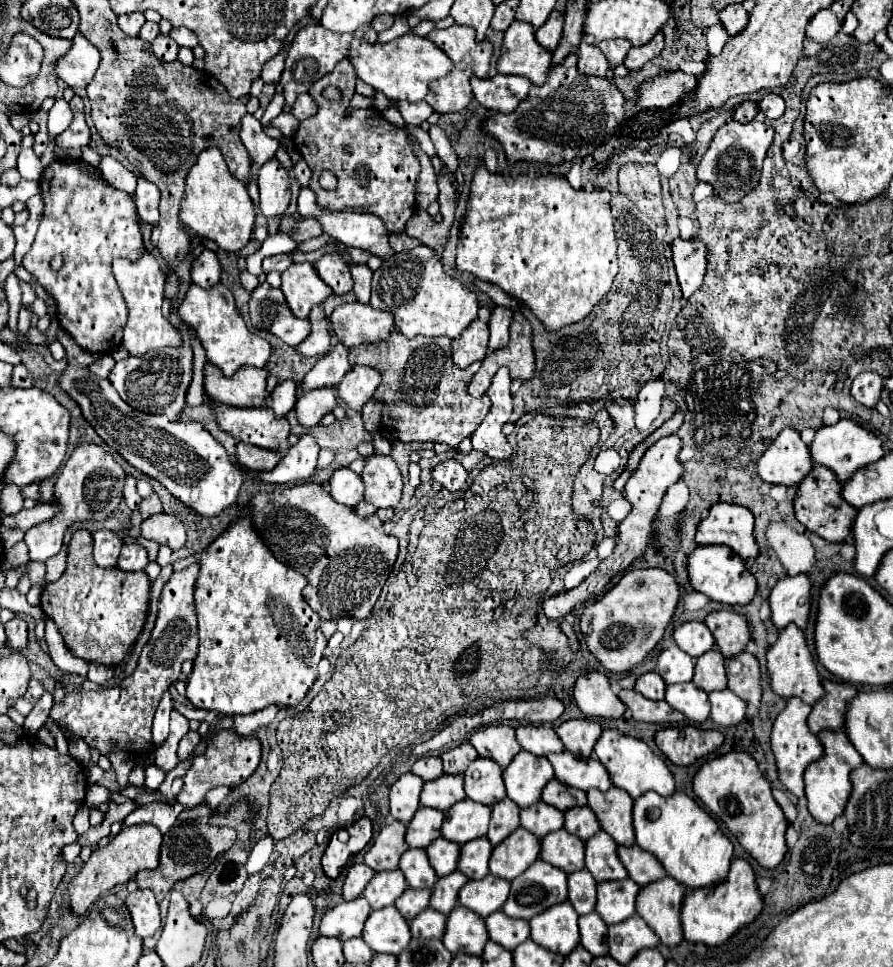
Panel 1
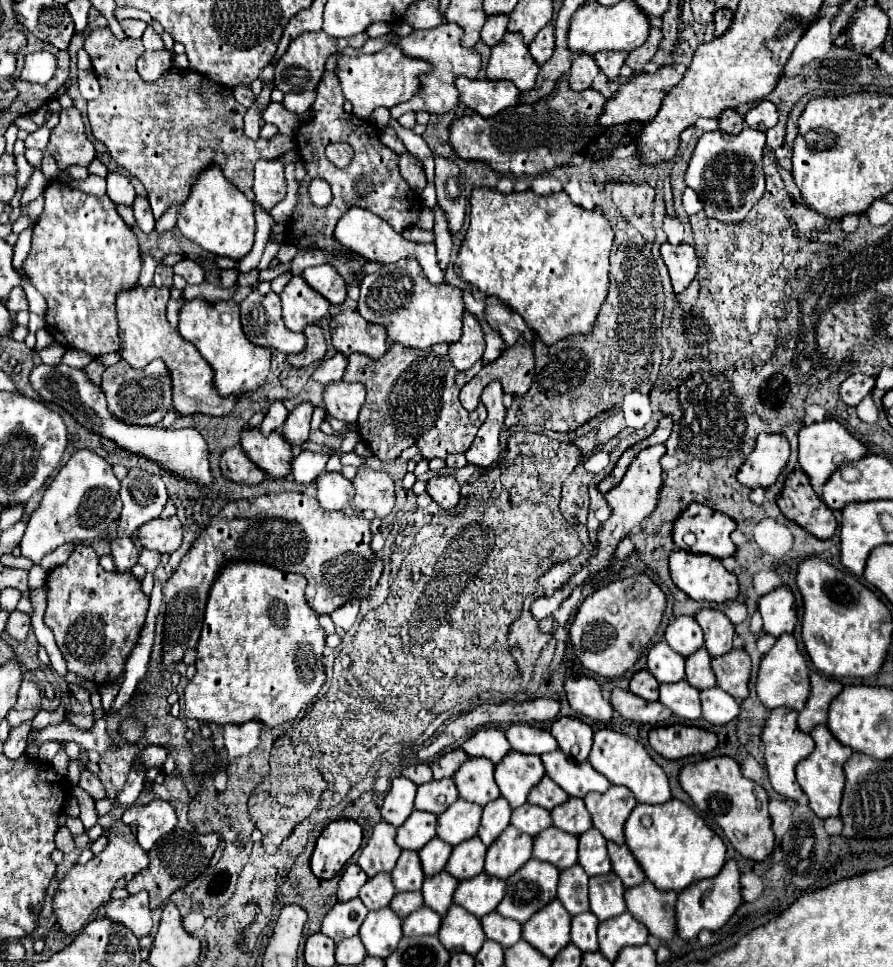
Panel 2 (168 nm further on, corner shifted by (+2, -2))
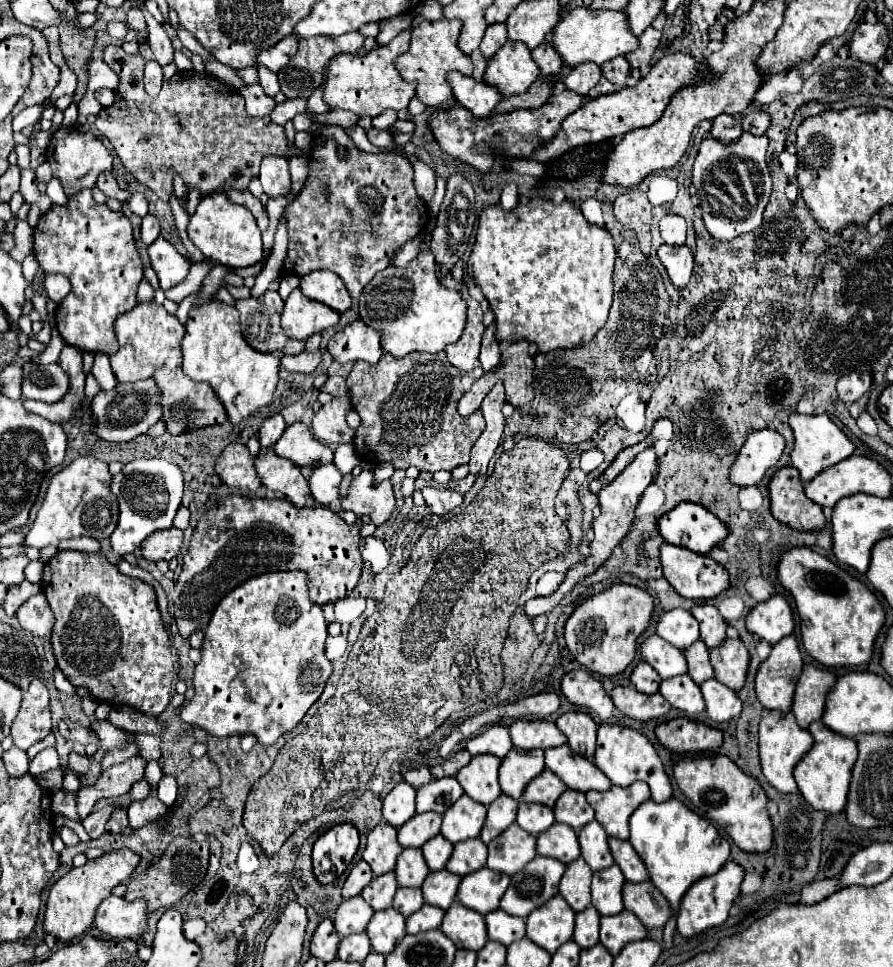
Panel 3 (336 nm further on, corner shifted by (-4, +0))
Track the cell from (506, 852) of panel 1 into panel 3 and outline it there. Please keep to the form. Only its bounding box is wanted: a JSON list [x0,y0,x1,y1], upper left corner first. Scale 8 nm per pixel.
[488,822,536,874]

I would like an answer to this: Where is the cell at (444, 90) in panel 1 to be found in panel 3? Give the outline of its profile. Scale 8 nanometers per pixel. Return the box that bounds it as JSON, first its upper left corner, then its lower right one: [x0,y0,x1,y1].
[394,20,472,106]

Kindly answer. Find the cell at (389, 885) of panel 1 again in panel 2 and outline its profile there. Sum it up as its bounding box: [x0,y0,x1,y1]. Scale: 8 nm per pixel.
[360,872,396,910]

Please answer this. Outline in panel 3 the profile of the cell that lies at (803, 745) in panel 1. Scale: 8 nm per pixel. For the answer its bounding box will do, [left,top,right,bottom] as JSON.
[758,712,814,792]

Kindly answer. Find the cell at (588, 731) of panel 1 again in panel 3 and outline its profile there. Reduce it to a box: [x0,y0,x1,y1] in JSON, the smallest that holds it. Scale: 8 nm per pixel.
[556,712,598,758]

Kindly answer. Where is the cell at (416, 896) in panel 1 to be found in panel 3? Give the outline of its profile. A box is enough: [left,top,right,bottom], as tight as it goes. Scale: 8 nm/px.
[394,888,424,916]

